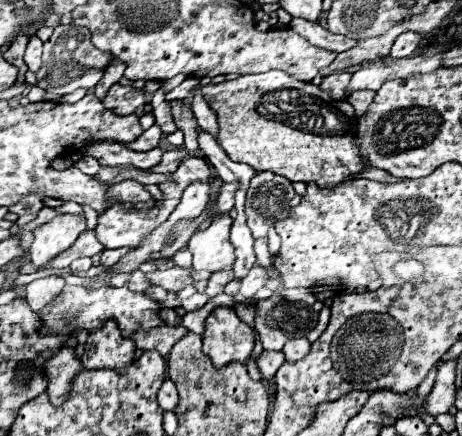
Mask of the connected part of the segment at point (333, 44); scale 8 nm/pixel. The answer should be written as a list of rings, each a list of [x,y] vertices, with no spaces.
[[[292,18],[288,26],[294,32],[298,32],[300,36],[304,36],[310,44],[324,48],[324,50],[330,50],[330,52],[344,52],[356,44],[354,40],[348,40],[344,36],[330,34],[320,22],[304,22],[302,18]]]

